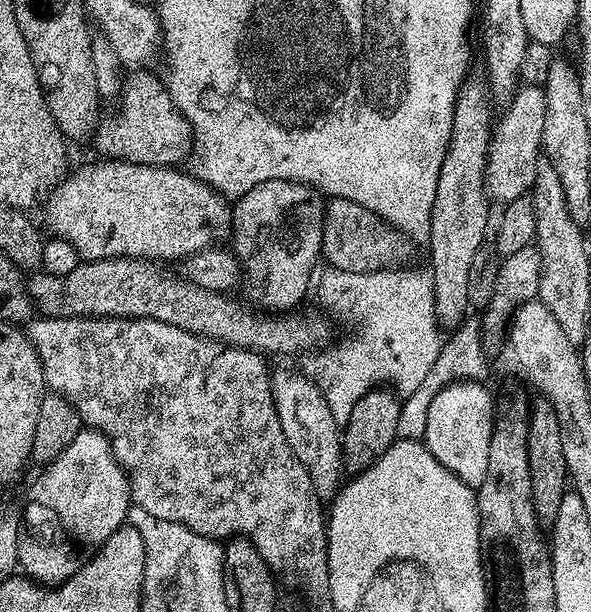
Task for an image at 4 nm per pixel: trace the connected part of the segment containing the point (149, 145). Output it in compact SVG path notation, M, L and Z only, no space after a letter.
M135 68L126 75L123 83L123 93L118 99L119 111L115 118L100 121L98 130L95 131L93 145L100 150L100 155L111 160L122 160L133 164L149 164L150 166L178 167L188 161L193 150L193 131L189 120L177 108L171 99L171 92L167 89L164 79L149 74L145 68Z

